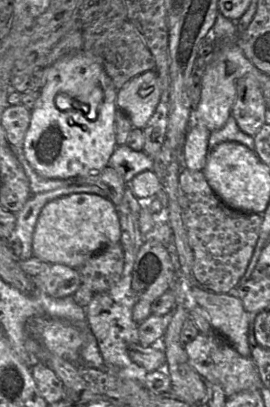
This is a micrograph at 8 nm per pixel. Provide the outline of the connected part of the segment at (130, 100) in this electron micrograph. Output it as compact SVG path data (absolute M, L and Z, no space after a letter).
M146 71L128 81L117 92L116 103L130 119L134 128L143 130L156 110L161 96L159 79L156 71Z

